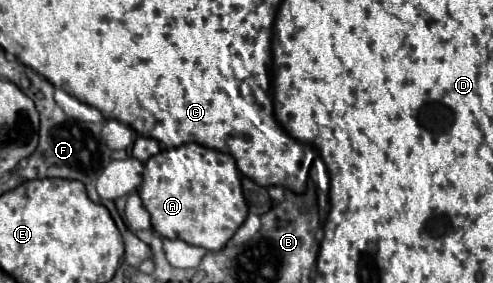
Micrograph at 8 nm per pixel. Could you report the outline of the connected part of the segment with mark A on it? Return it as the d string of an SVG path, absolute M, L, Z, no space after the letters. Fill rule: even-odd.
M195 142L161 150L157 156L151 156L145 162L139 196L157 234L169 240L183 240L205 250L225 248L247 218L239 170L231 154L223 154Z

